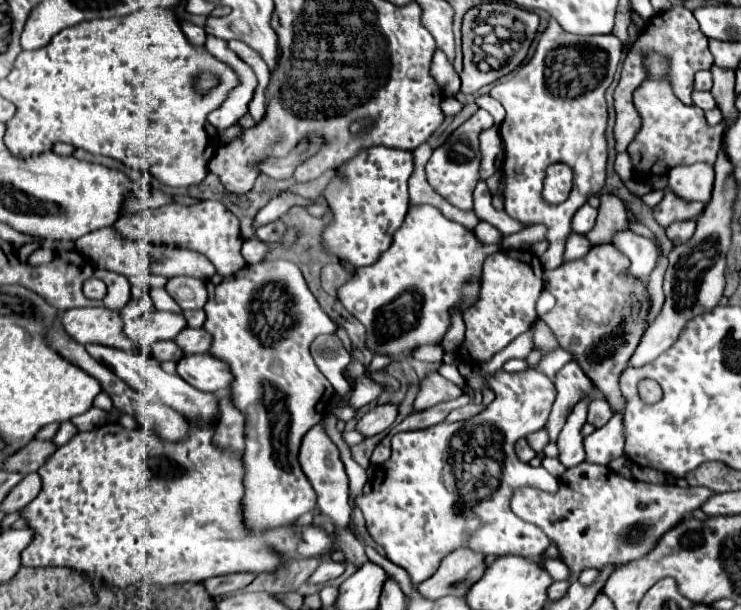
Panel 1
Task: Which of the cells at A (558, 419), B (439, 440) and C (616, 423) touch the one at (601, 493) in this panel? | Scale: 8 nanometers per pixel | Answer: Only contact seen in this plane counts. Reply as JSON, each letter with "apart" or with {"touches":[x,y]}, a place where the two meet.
{"A":"apart","B":{"touches":[530,521]},"C":{"touches":[596,463]}}

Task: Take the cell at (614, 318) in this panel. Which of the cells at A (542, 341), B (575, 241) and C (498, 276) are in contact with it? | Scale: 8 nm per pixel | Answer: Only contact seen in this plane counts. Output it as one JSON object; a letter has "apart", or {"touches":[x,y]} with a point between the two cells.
{"A":{"touches":[551,330]},"B":{"touches":[579,257]},"C":{"touches":[542,279]}}

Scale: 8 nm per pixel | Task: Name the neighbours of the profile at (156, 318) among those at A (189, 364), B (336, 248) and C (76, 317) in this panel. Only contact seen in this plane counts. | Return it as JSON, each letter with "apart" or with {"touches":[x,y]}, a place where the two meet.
{"A":"apart","B":"apart","C":{"touches":[125,333]}}

